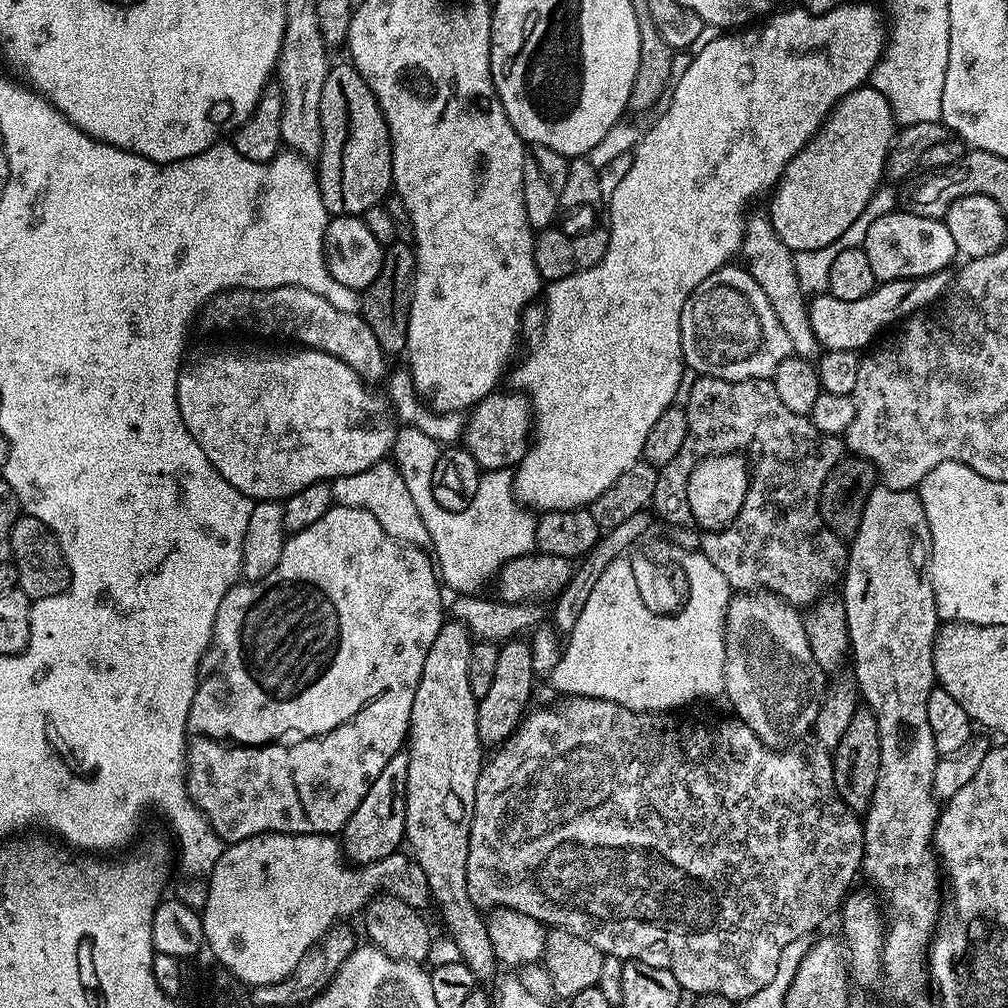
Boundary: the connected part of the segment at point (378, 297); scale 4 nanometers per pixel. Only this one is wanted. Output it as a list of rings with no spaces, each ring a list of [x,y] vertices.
[[[400,243],[387,245],[384,250],[384,265],[382,270],[378,270],[378,278],[374,278],[374,282],[370,282],[370,286],[365,288],[359,297],[359,300],[361,299],[360,308],[358,307],[359,315],[363,316],[364,321],[370,326],[370,330],[374,330],[374,338],[378,338],[378,342],[386,354],[403,353],[408,347],[408,319],[412,305],[412,282],[415,266],[416,253],[413,245]]]

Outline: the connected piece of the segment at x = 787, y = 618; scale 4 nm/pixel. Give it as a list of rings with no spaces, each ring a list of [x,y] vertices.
[[[741,592],[728,602],[724,623],[726,670],[724,671],[724,696],[732,703],[739,723],[756,735],[767,748],[787,750],[799,745],[804,736],[813,731],[818,710],[826,695],[826,674],[814,662],[810,642],[806,642],[806,626],[801,609],[787,604],[773,592]]]

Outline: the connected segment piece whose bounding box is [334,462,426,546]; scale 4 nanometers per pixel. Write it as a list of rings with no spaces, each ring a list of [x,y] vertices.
[[[388,462],[375,464],[370,470],[362,470],[358,474],[346,474],[335,481],[334,500],[336,504],[354,504],[356,508],[370,510],[374,518],[378,518],[378,526],[386,530],[401,544],[423,545],[426,540],[422,514],[416,512],[414,498],[408,496],[406,482],[400,480],[399,472]]]

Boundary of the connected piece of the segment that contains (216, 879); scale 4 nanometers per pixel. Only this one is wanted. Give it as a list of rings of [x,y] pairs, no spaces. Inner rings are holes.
[[[267,832],[228,844],[212,867],[208,880],[208,901],[202,907],[204,943],[216,955],[219,967],[235,976],[241,984],[261,988],[277,984],[292,975],[294,966],[319,940],[347,916],[363,913],[381,890],[402,898],[421,910],[430,904],[426,874],[411,855],[398,850],[376,864],[353,867],[344,855],[339,839],[332,836],[295,836],[289,832]]]

